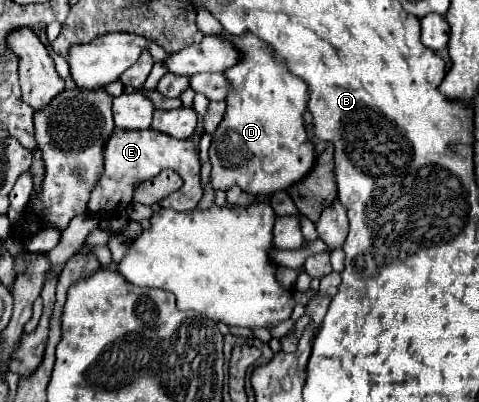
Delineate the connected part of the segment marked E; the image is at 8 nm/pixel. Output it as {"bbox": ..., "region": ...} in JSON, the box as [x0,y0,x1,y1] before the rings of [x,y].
{"bbox":[89,128,203,214],"region":[[[151,128],[135,130],[135,132],[133,130],[131,132],[115,130],[113,136],[105,144],[105,170],[103,170],[99,184],[91,192],[89,210],[95,214],[97,212],[115,214],[117,210],[121,210],[123,206],[127,206],[131,202],[135,184],[157,176],[165,168],[175,170],[183,178],[183,186],[179,190],[171,192],[169,196],[161,198],[159,204],[163,208],[173,208],[173,210],[193,210],[203,196],[201,176],[199,176],[201,164],[199,164],[199,154],[197,154],[193,142],[191,140],[177,140],[173,136],[153,132]]]}

